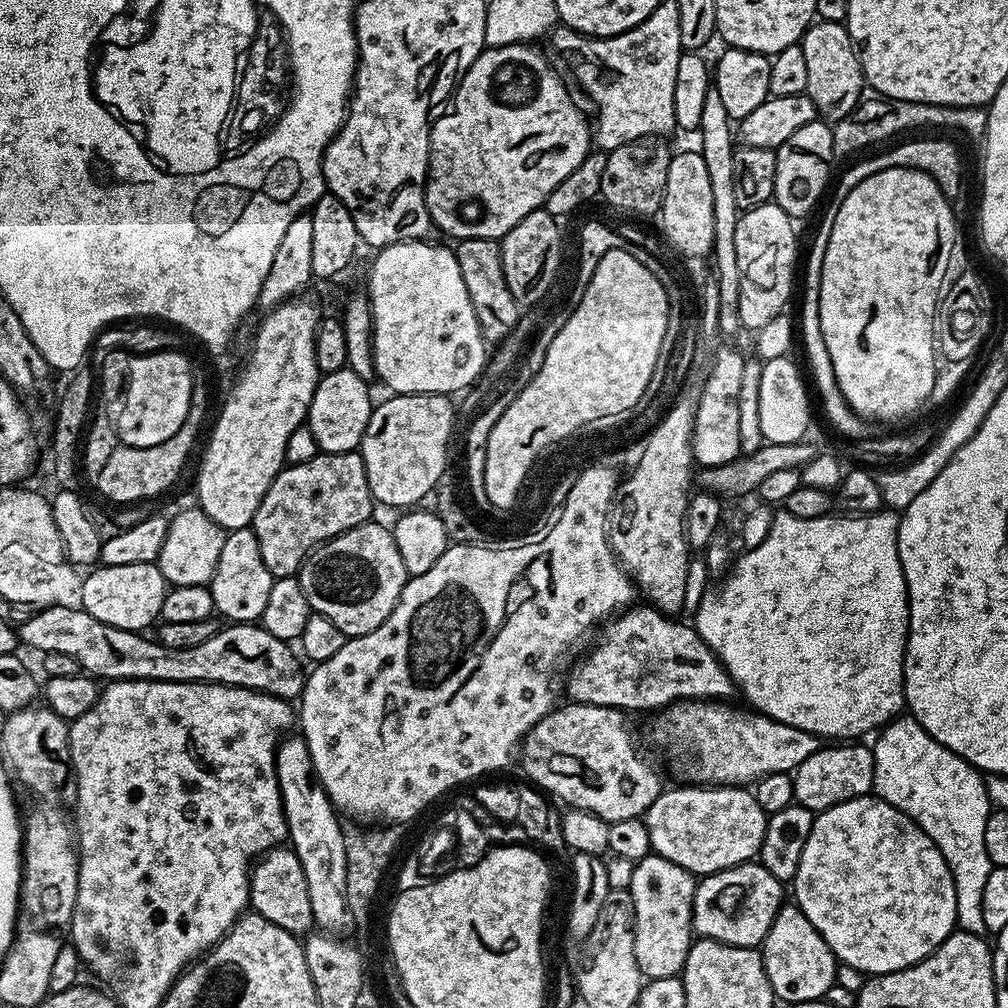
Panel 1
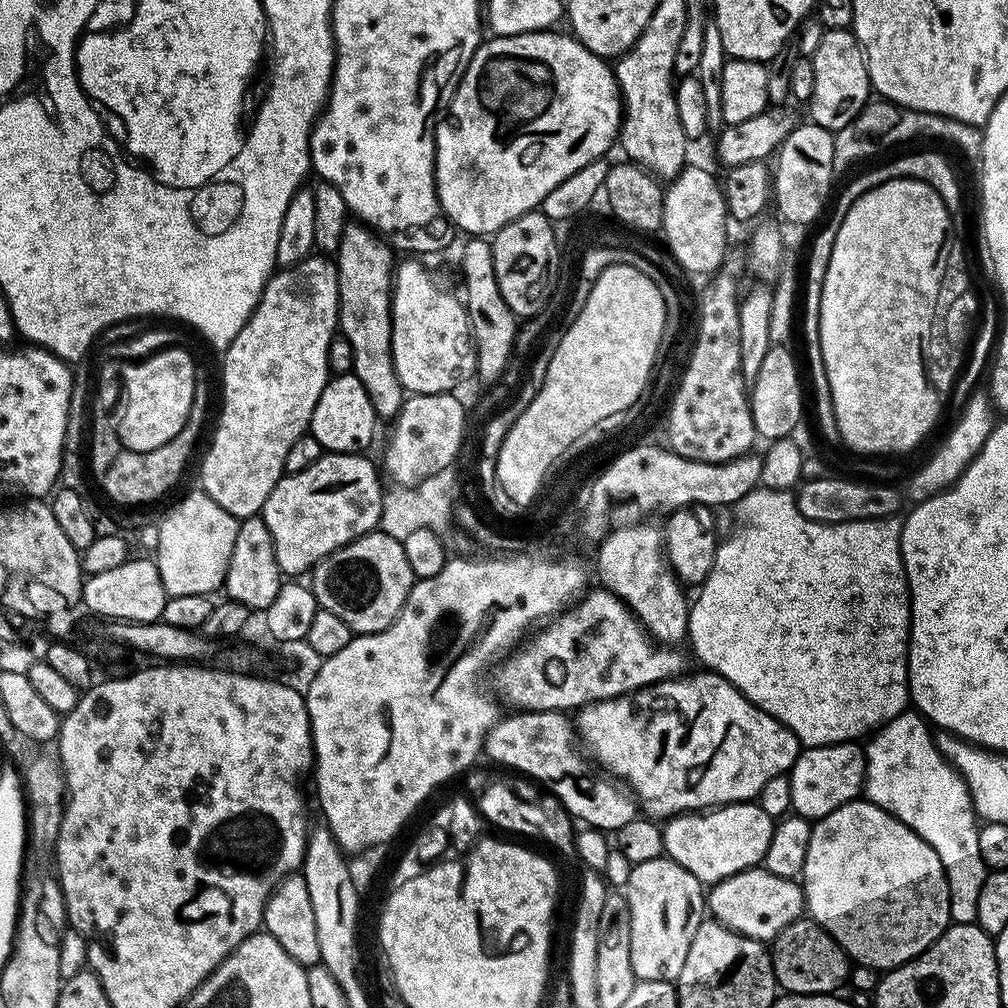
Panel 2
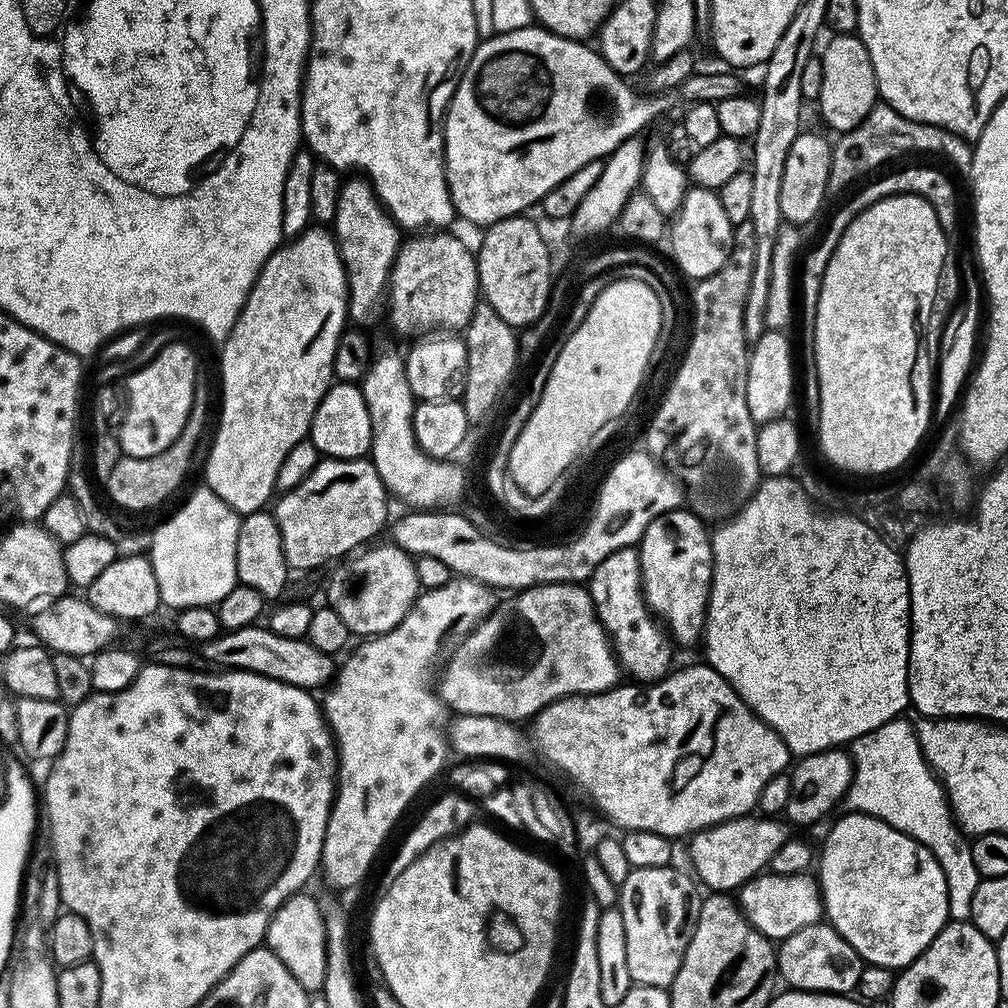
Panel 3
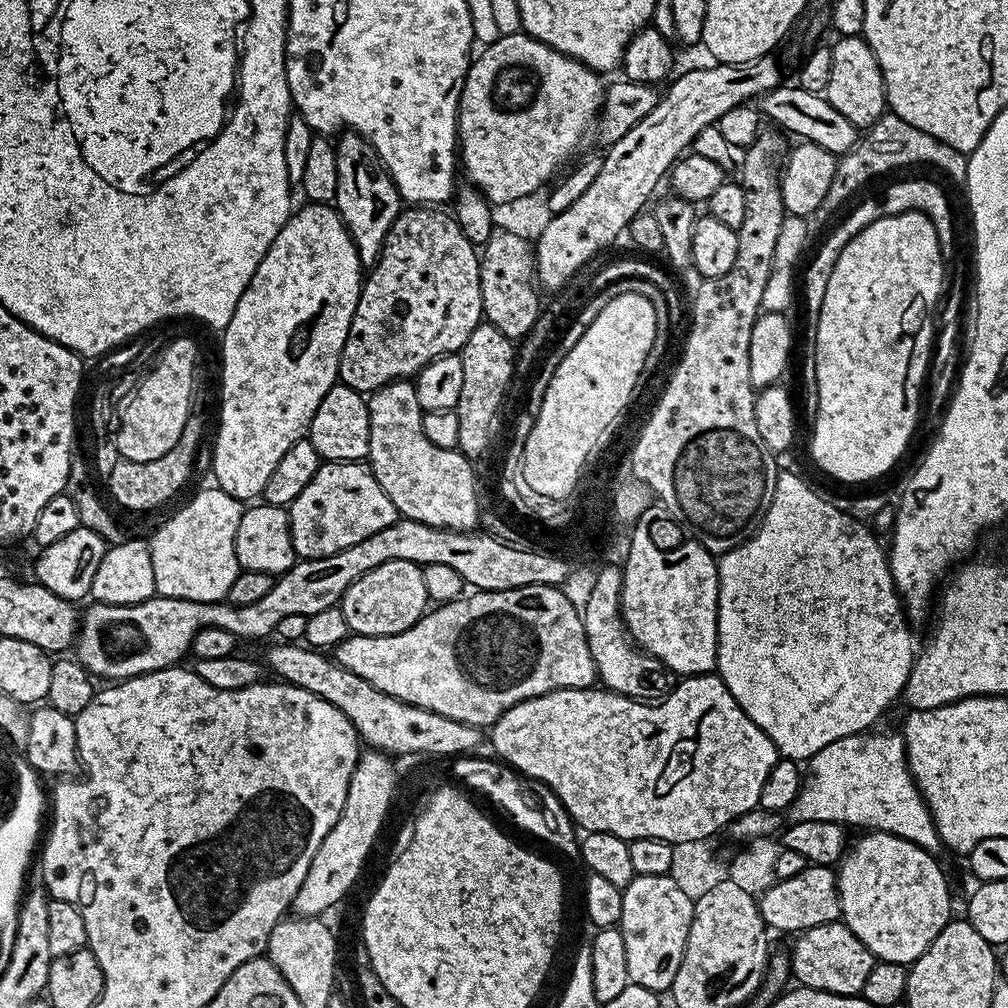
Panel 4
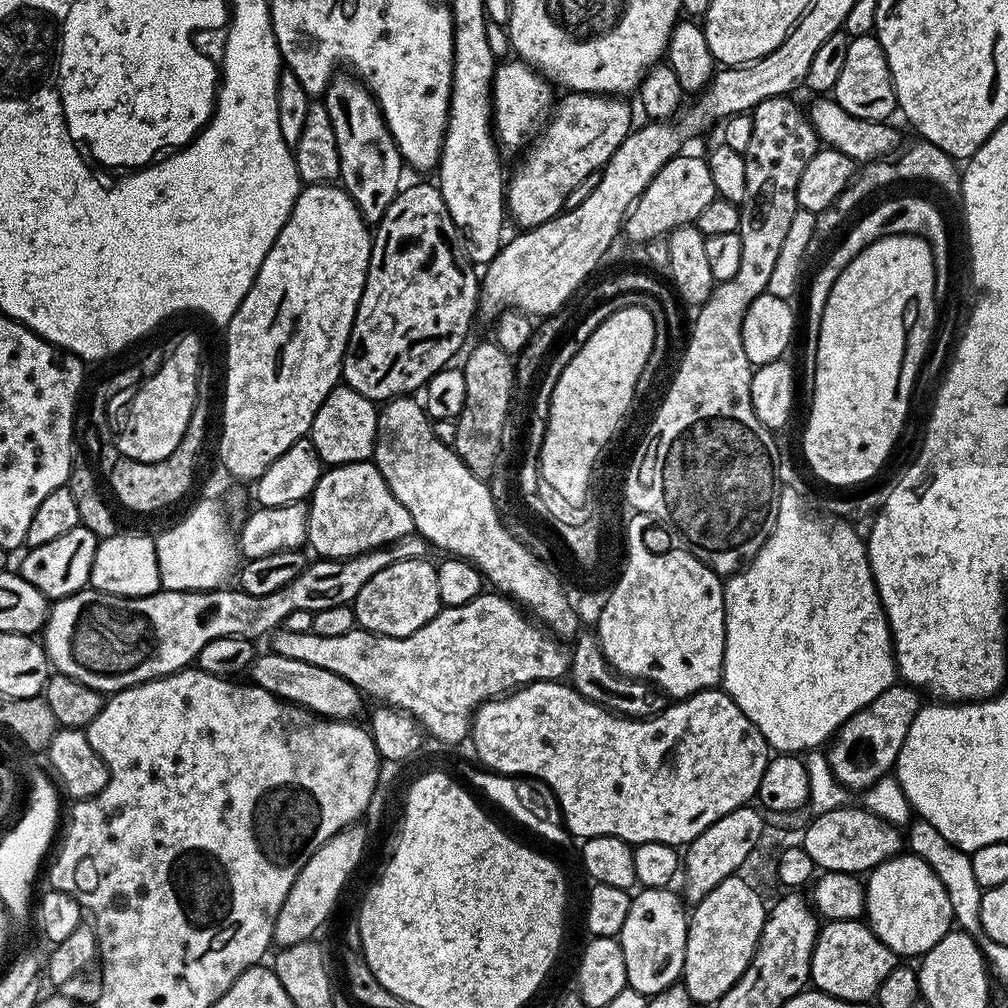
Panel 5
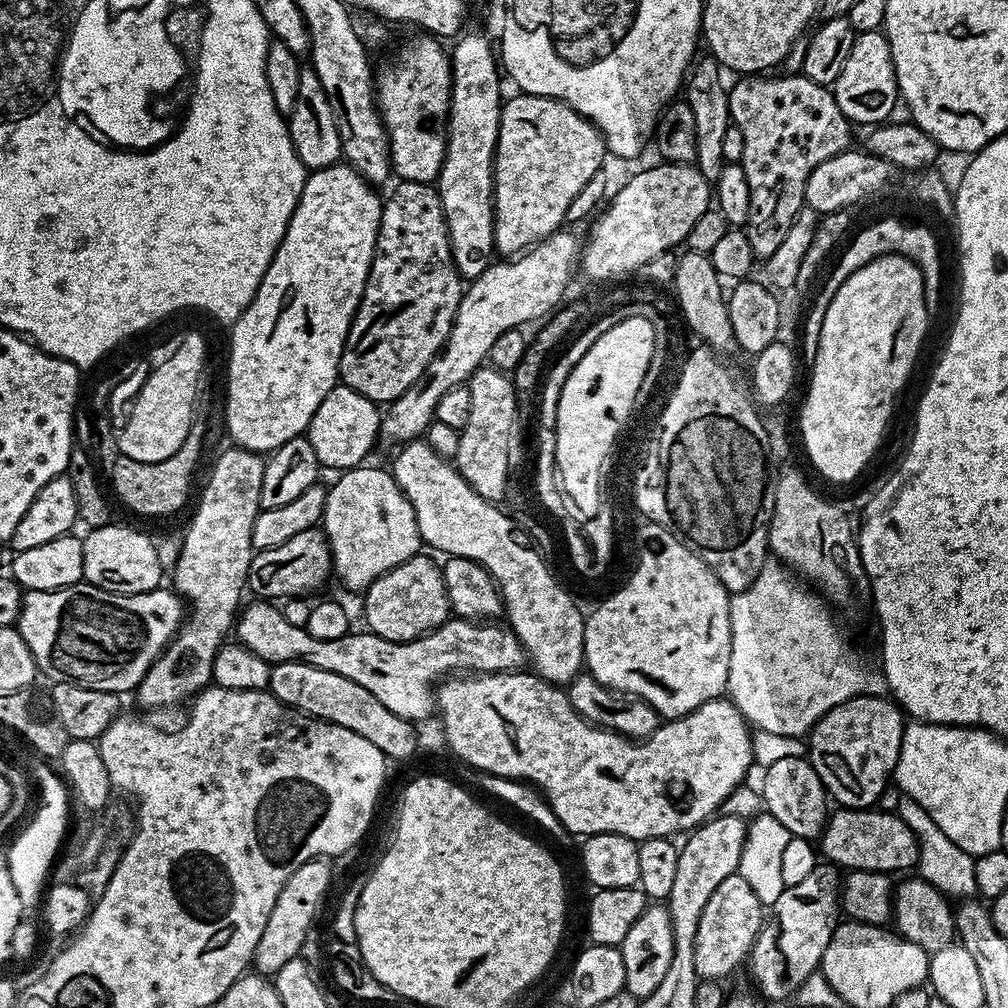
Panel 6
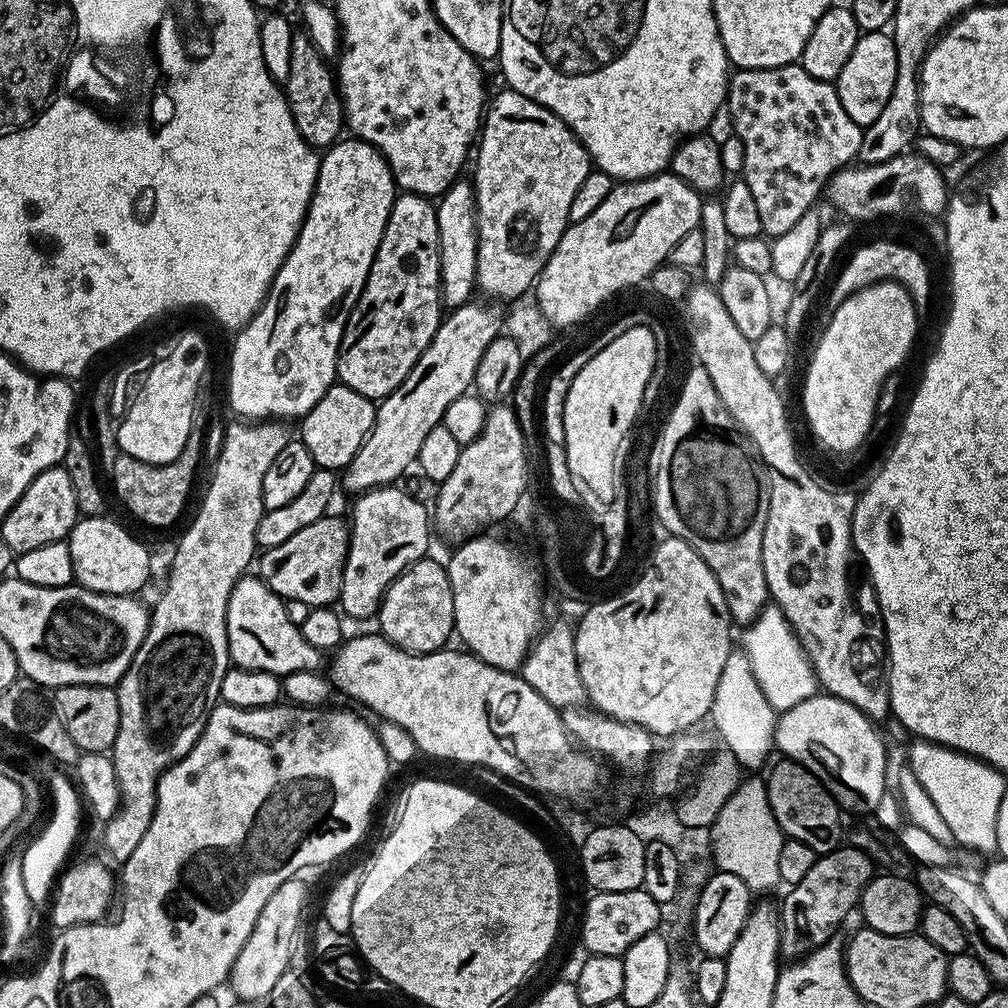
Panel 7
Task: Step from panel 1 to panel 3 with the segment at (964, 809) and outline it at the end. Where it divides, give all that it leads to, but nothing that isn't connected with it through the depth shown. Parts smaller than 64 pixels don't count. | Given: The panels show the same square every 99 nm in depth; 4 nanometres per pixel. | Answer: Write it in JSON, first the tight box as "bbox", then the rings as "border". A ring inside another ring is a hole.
{"bbox":[846,719,982,922],"border":[[[904,719],[886,722],[878,726],[878,730],[870,730],[870,734],[862,734],[852,741],[853,778],[846,795],[846,808],[849,812],[878,818],[926,846],[938,866],[942,866],[946,878],[949,917],[968,922],[972,919],[974,890],[978,890],[982,879],[978,866],[974,866],[972,845],[952,817],[952,808],[939,778],[924,760],[915,723]]]}

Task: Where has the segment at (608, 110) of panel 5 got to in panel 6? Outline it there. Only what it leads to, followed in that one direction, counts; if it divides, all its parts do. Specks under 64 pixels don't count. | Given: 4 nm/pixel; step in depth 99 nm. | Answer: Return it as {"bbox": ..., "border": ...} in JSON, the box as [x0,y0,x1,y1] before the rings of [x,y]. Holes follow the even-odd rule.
{"bbox":[492,94,606,258],"border":[[[515,94],[503,101],[500,109],[500,129],[498,130],[498,142],[496,143],[496,163],[492,165],[492,225],[494,226],[494,248],[497,253],[501,252],[501,257],[512,258],[517,254],[523,254],[541,244],[548,236],[561,231],[562,225],[568,220],[568,207],[570,206],[570,198],[578,195],[578,190],[582,190],[582,186],[586,186],[586,182],[590,182],[590,178],[594,178],[594,174],[601,171],[604,156],[606,157],[606,149],[604,147],[604,138],[597,130],[595,124],[591,124],[589,120],[584,119],[582,114],[578,114],[571,108],[569,104],[563,104],[560,100],[552,100],[548,96],[530,96],[527,94]]]}

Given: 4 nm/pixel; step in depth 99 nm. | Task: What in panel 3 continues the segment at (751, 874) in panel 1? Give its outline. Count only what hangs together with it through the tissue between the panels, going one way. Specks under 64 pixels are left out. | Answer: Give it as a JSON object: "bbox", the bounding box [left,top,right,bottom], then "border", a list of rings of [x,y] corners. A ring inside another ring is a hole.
{"bbox":[738,870,824,942],"border":[[[768,870],[753,876],[738,889],[738,903],[744,917],[764,935],[767,940],[779,942],[790,938],[790,934],[798,934],[811,924],[821,923],[824,916],[824,899],[820,896],[820,885],[815,875],[778,874]]]}

